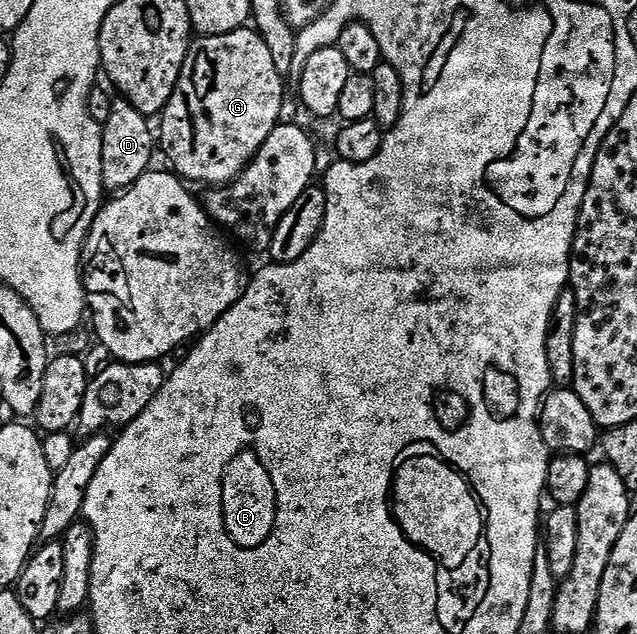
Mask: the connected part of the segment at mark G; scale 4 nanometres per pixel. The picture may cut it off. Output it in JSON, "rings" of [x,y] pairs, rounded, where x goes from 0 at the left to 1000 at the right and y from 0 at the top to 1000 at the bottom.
{"rings":[[[378,41],[363,52],[305,60],[297,69],[297,82],[265,164],[250,183],[250,232],[272,256],[270,268],[298,290],[352,292],[366,287],[397,252],[413,222],[419,222],[419,216],[443,192],[447,137],[441,131],[446,131],[444,121],[432,109],[425,77],[419,77],[413,58],[402,47]]]}

